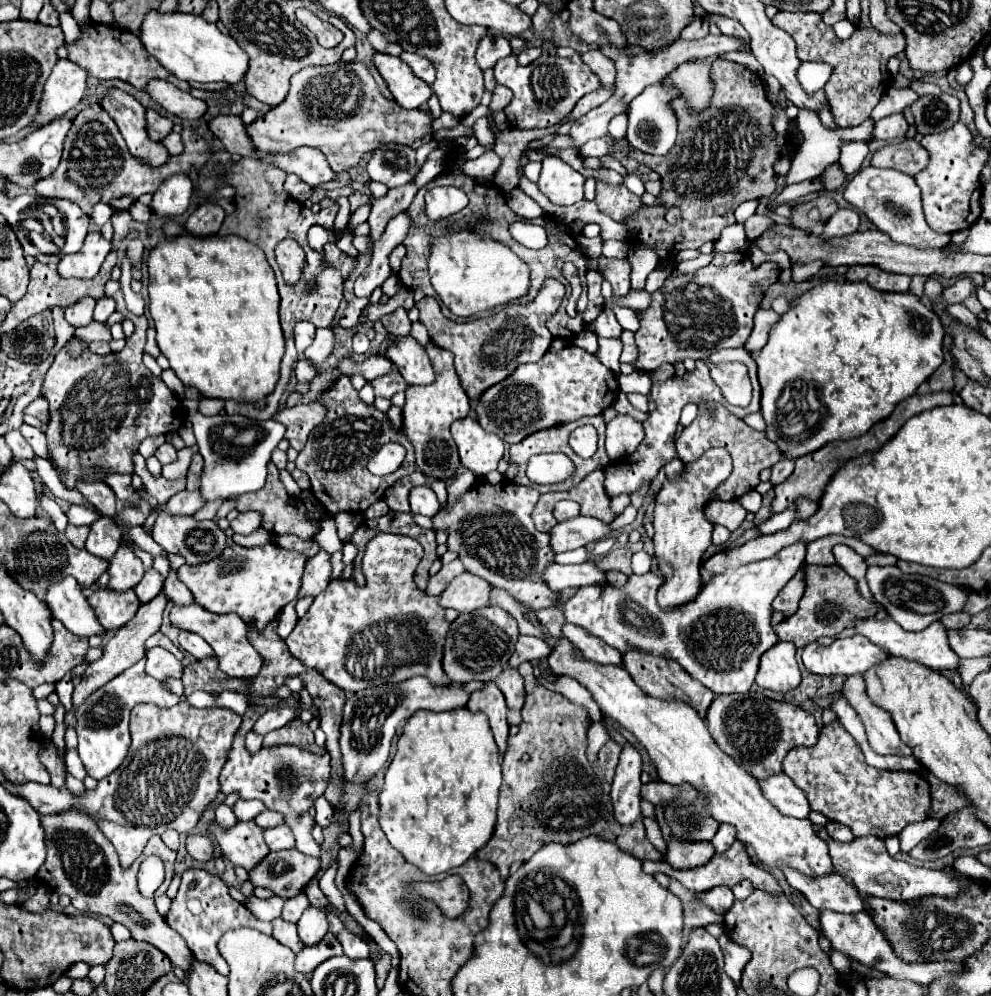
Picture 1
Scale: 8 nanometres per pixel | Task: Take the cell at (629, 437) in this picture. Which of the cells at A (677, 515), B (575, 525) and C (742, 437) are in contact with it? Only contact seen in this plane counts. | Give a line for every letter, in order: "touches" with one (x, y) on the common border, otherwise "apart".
A: apart
B: apart
C: apart

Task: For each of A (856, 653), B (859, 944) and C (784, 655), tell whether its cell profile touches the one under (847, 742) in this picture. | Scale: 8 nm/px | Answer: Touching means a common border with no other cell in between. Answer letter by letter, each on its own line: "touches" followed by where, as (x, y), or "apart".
A: apart
B: apart
C: apart

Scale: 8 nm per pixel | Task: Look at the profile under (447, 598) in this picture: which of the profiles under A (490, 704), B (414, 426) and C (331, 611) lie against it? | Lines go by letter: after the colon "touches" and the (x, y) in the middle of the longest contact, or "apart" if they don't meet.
A: apart
B: apart
C: touches (439, 604)

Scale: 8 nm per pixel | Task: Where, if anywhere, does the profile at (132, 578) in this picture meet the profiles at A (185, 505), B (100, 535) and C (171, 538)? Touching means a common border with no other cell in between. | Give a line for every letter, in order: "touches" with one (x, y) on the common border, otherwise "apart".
A: apart
B: touches (115, 552)
C: apart

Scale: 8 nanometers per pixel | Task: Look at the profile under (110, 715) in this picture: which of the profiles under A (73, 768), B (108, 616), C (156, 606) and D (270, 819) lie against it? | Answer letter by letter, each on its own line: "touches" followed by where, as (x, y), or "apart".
A: touches (82, 762)
B: apart
C: touches (101, 686)
D: apart

